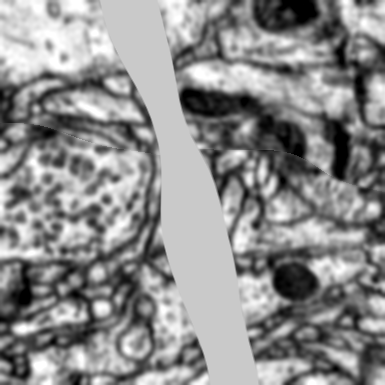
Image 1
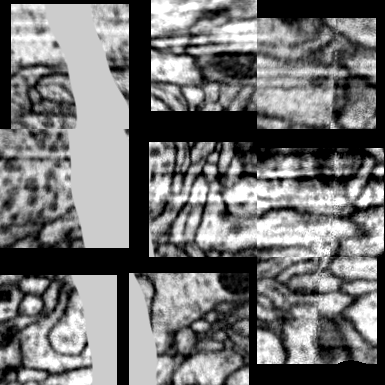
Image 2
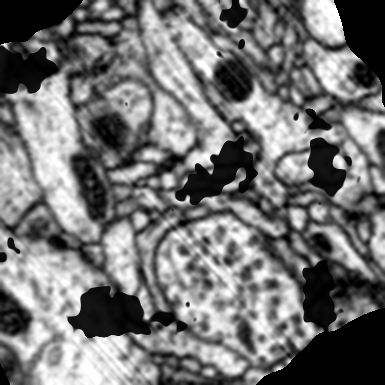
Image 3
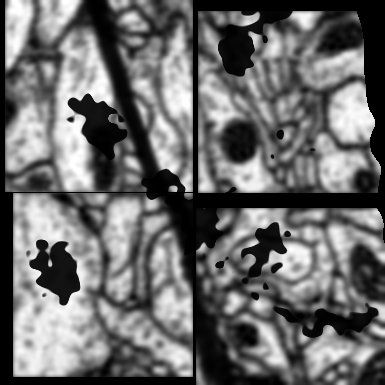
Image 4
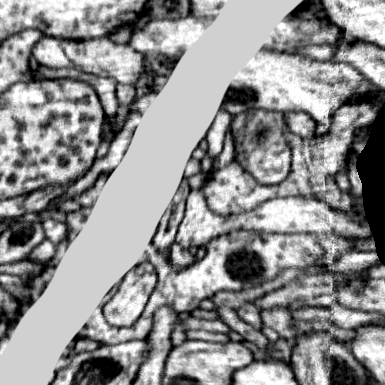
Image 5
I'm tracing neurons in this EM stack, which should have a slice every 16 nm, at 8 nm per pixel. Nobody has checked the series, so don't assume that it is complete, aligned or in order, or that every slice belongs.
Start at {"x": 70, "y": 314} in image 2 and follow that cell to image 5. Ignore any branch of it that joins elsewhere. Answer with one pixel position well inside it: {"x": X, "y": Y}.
{"x": 125, "y": 307}

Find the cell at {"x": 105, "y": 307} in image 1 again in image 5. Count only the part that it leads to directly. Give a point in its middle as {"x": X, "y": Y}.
{"x": 46, "y": 251}

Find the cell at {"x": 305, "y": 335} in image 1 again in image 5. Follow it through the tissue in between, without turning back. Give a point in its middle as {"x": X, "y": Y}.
{"x": 251, "y": 313}

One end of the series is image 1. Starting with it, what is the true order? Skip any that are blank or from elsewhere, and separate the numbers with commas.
1, 2, 3, 4, 5

